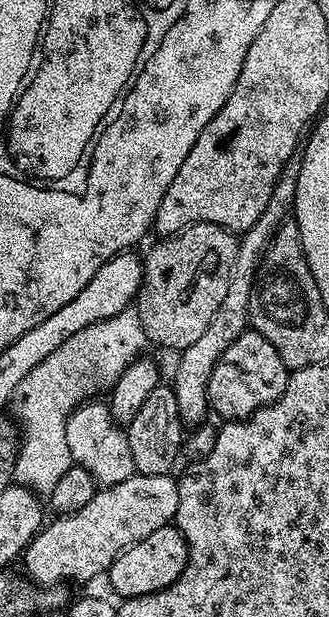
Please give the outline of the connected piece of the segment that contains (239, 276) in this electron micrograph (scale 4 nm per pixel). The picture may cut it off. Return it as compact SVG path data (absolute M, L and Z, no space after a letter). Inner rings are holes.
M293 161L285 165L278 181L274 185L274 193L270 193L270 202L266 209L262 209L262 217L250 225L250 229L239 236L237 260L234 261L232 276L230 277L229 291L218 306L218 311L194 345L179 352L176 363L176 372L172 375L170 386L174 397L178 397L178 413L180 422L185 425L199 425L209 418L208 382L210 373L214 373L214 365L220 360L220 355L244 331L249 330L248 306L252 285L256 281L256 272L260 269L260 259L264 250L270 245L274 233L293 214L296 205L296 186L298 185L299 162Z

